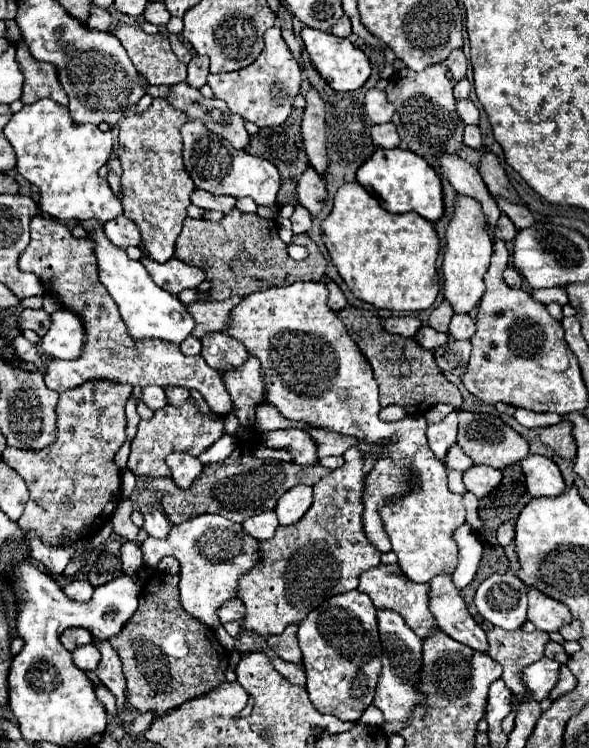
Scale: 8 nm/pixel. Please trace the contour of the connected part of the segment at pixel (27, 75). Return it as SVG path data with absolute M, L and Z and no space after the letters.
M18 43L18 63L24 71L24 91L22 103L36 103L40 99L54 99L58 105L68 105L68 97L58 81L58 73L54 65L36 61L30 51L24 51L24 43Z

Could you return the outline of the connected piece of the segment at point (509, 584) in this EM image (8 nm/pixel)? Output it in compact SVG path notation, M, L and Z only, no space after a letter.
M492 575L476 591L478 613L506 631L520 629L526 623L528 587L514 575Z

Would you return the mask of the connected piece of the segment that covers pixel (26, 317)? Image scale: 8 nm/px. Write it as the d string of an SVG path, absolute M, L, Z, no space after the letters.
M24 309L20 315L20 329L32 329L38 333L38 337L44 337L44 333L50 327L50 315L44 309Z

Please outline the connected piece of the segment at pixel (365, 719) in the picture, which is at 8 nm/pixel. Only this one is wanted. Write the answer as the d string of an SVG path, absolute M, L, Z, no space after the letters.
M370 705L366 711L364 711L364 715L358 719L358 723L360 725L382 725L382 713L374 707L374 705Z

